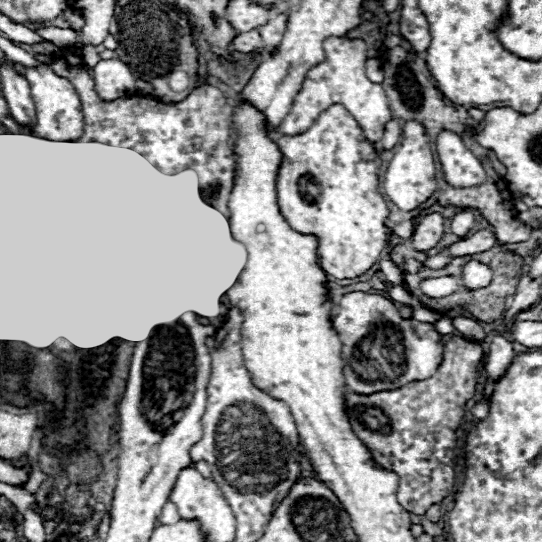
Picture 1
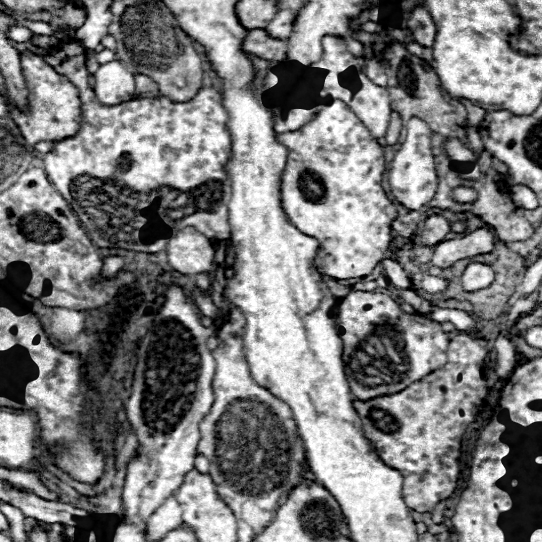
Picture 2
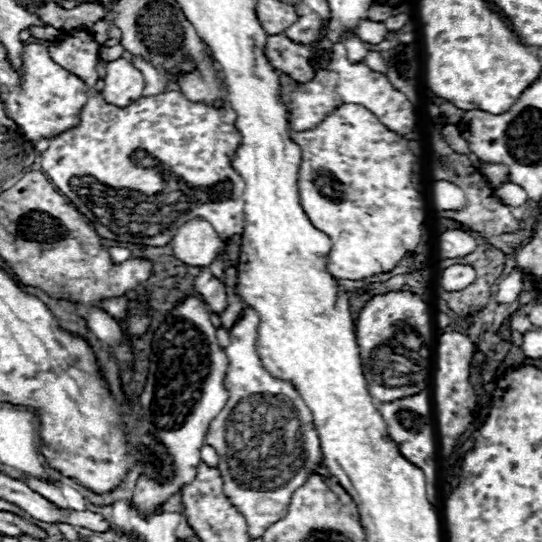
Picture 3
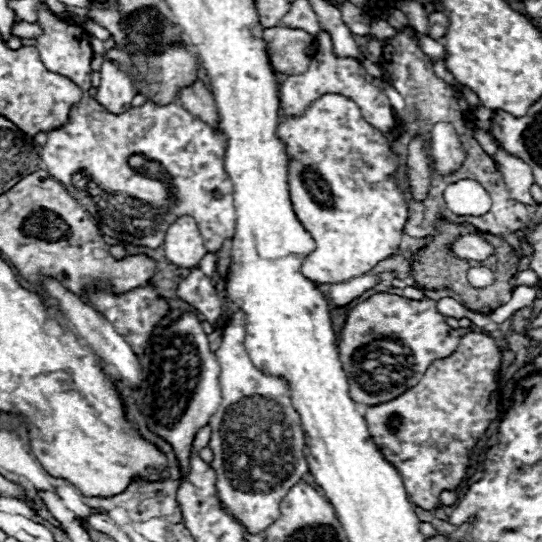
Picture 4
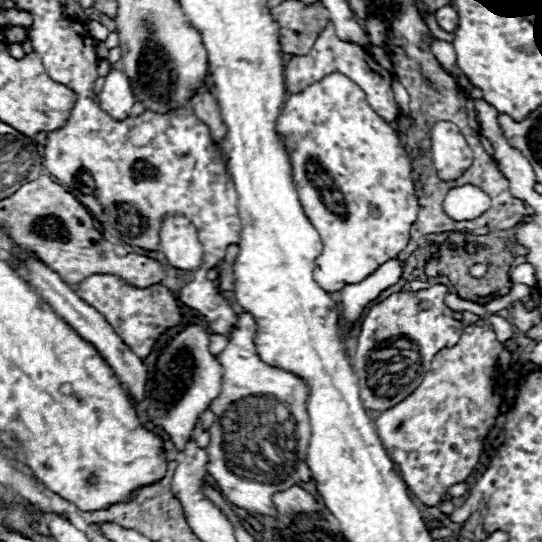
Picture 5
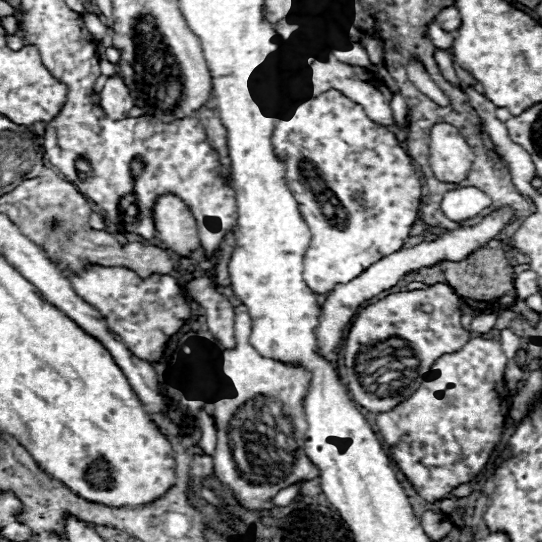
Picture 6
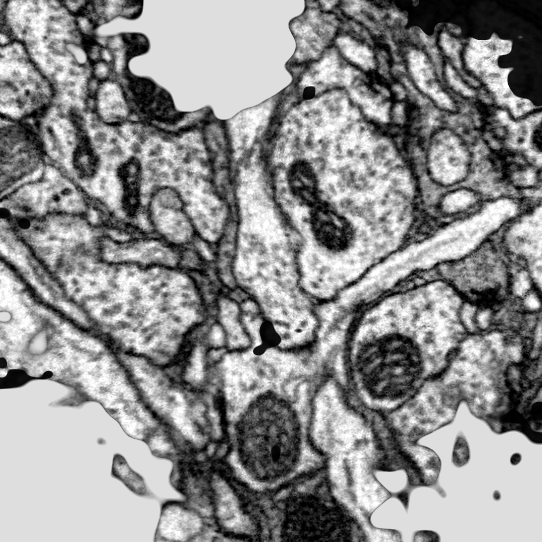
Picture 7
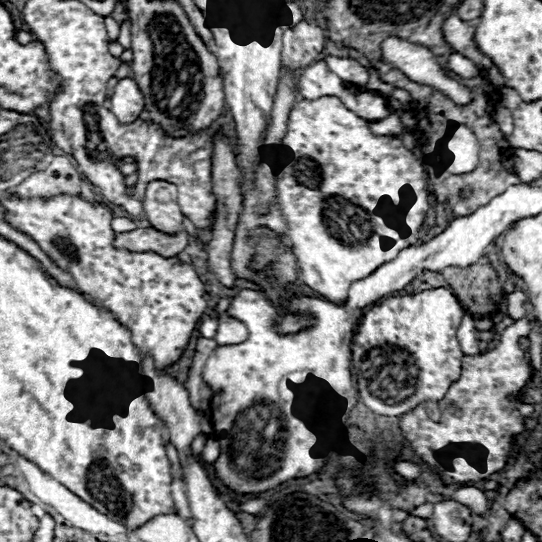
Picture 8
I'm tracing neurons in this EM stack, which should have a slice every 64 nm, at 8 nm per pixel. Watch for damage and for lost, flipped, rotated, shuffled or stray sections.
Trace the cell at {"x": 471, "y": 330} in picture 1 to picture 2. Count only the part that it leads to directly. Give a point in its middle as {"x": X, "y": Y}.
{"x": 463, "y": 322}

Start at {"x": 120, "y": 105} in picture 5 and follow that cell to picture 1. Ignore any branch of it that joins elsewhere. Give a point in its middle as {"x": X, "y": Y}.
{"x": 113, "y": 81}

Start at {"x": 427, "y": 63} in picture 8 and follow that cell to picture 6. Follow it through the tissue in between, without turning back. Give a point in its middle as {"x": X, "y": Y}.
{"x": 417, "y": 73}

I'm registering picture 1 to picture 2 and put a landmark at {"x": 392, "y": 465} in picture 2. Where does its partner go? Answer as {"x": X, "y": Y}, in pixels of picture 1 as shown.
{"x": 392, "y": 465}

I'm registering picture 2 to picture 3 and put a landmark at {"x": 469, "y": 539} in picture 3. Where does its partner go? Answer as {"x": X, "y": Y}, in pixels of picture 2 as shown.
{"x": 485, "y": 531}

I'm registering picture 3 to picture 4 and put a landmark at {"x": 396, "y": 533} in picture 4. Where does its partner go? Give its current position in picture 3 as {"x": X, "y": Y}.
{"x": 417, "y": 532}

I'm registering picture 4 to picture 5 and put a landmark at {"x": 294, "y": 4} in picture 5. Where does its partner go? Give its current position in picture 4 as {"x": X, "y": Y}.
{"x": 291, "y": 24}

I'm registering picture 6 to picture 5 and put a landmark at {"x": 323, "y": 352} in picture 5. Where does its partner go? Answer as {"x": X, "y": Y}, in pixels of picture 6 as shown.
{"x": 309, "y": 347}

